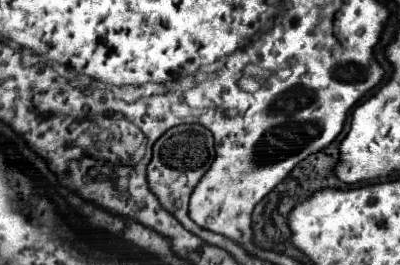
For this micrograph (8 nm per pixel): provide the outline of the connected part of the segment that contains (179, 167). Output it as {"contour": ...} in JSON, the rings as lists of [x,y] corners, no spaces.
{"contour":[[[200,124],[174,126],[166,134],[162,134],[158,138],[158,142],[154,144],[154,154],[152,154],[152,160],[148,164],[148,184],[150,184],[150,190],[154,192],[154,196],[158,198],[160,206],[166,212],[170,212],[186,230],[190,230],[192,234],[202,238],[202,242],[222,248],[222,236],[220,234],[202,230],[188,218],[190,194],[196,188],[196,184],[202,180],[202,176],[208,172],[210,164],[214,162],[214,156],[216,156],[214,138],[212,138],[210,130],[206,130]]]}

